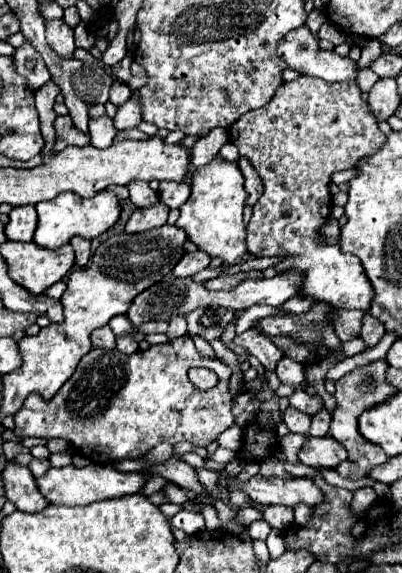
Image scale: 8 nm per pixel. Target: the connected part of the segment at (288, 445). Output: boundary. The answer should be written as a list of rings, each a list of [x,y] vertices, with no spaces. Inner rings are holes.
[[[287,434],[285,438],[281,438],[281,448],[283,448],[285,458],[287,458],[289,464],[293,464],[293,458],[297,458],[297,452],[307,438],[309,436],[299,436],[299,434]]]

